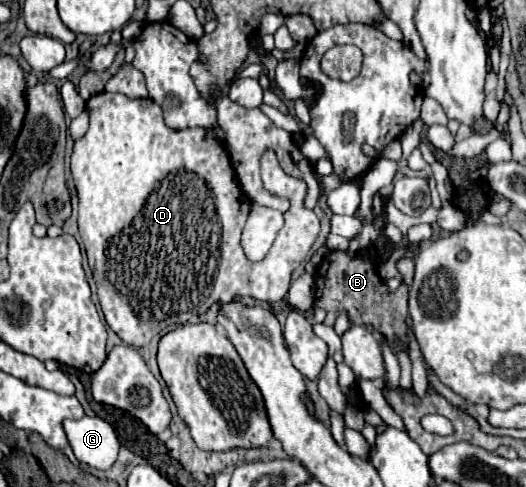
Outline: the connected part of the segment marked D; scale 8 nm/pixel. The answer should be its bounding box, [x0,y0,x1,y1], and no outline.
[70,91,320,347]

